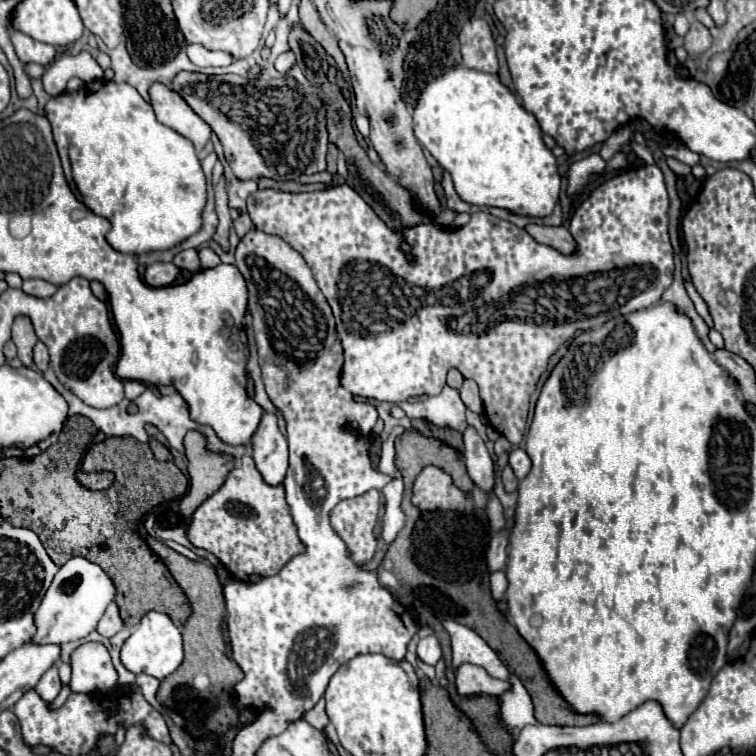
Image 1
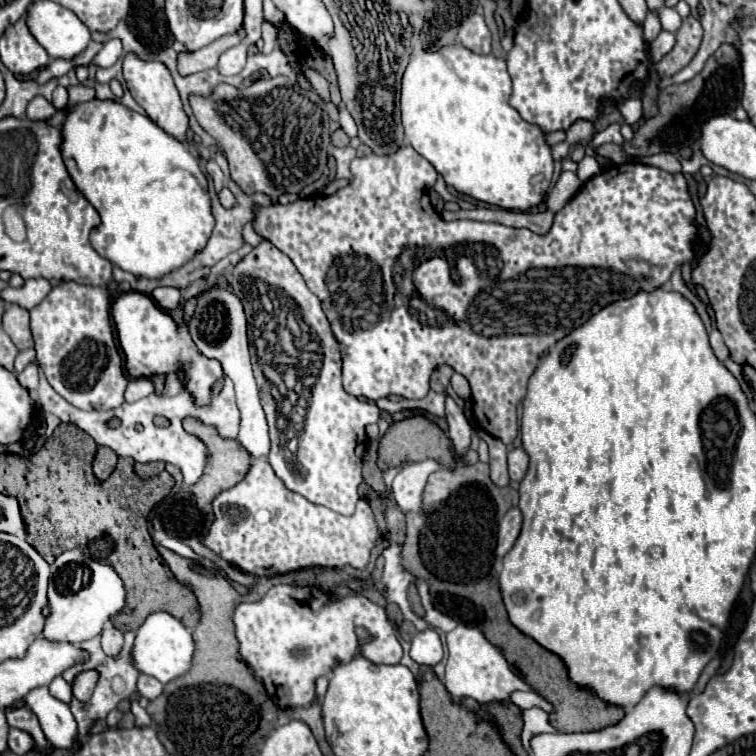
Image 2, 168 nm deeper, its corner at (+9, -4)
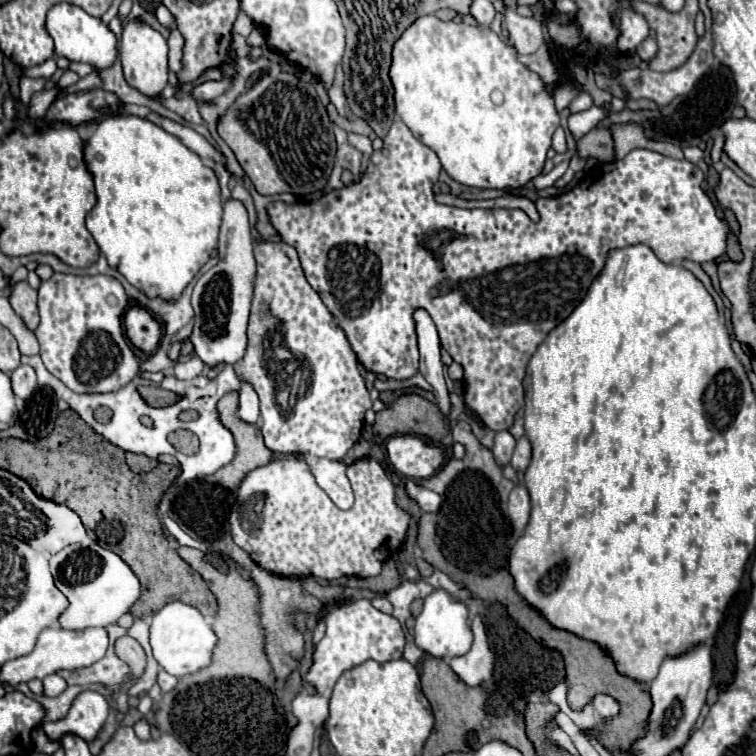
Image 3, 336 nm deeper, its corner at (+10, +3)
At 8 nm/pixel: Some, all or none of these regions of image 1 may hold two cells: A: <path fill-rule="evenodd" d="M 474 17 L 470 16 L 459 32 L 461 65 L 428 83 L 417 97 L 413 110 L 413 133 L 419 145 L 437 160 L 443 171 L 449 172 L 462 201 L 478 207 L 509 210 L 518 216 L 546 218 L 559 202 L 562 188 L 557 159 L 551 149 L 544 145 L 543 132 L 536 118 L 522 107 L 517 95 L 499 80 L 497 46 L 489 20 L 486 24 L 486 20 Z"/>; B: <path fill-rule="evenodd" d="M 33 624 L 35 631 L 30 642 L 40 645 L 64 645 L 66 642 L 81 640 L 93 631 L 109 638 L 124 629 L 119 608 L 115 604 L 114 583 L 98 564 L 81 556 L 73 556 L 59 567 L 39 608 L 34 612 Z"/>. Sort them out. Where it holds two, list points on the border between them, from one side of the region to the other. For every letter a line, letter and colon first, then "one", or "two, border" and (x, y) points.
A: two, border (461, 65), (479, 71), (497, 75)
B: two, border (114, 601), (102, 612), (94, 628), (95, 630)

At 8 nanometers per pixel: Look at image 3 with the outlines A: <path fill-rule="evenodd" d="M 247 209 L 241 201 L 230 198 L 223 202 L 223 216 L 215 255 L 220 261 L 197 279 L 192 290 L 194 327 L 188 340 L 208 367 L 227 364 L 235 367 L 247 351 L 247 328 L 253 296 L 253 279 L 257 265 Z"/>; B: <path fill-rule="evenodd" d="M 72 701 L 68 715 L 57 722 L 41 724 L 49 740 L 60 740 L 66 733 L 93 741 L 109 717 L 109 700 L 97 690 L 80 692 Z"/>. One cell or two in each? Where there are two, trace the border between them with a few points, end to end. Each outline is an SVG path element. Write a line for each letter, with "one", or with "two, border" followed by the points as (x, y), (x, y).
A: one
B: one

